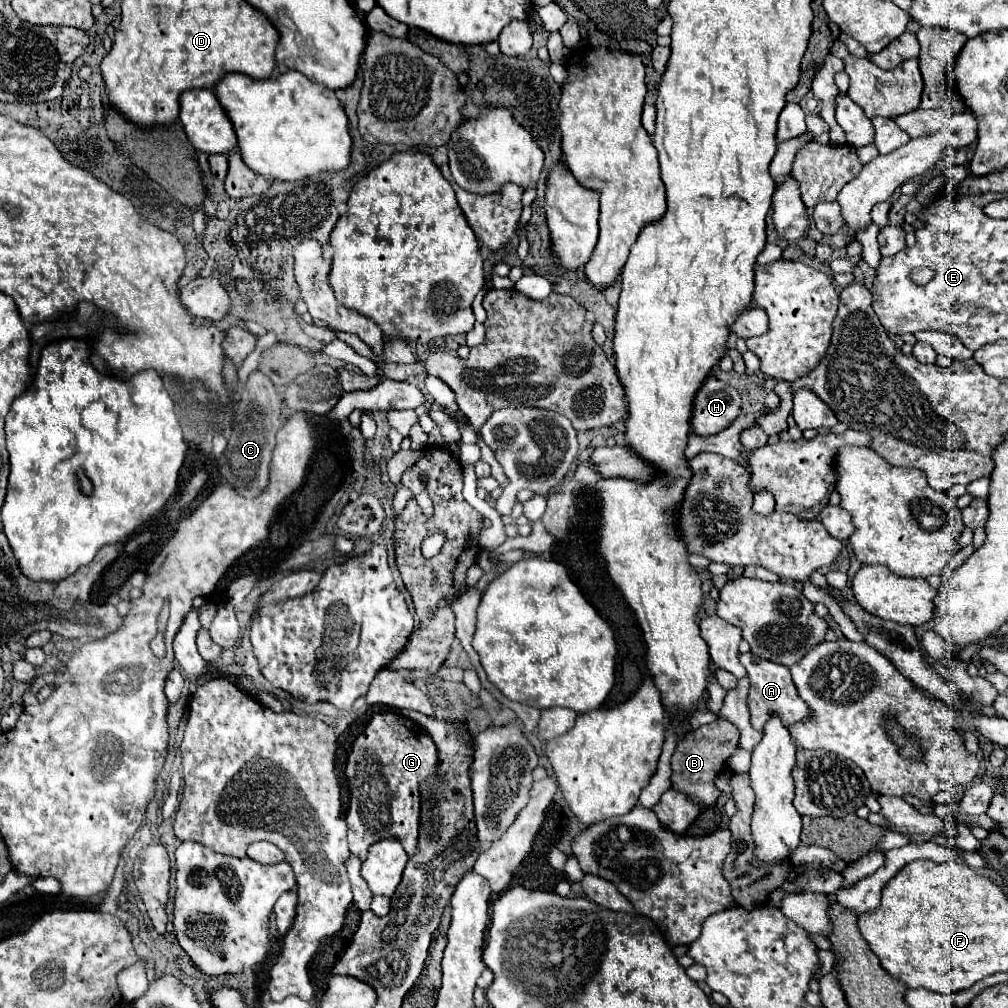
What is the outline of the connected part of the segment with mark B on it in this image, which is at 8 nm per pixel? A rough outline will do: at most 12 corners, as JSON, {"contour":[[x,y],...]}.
{"contour":[[727,719],[681,737],[673,789],[699,805],[721,795],[715,779],[739,747]]}

